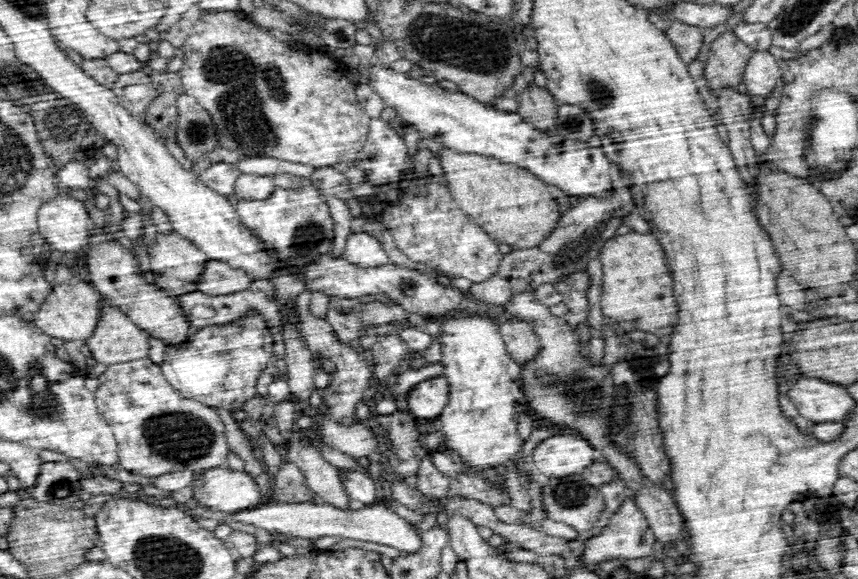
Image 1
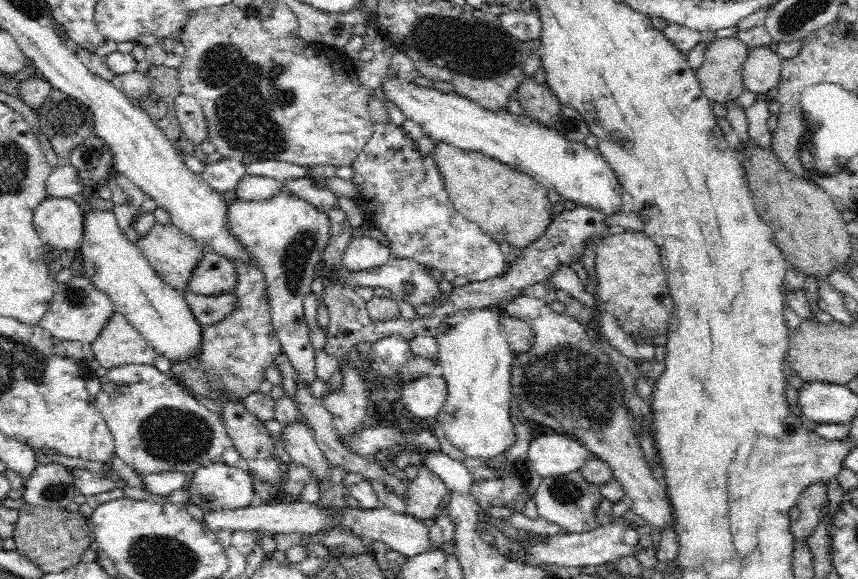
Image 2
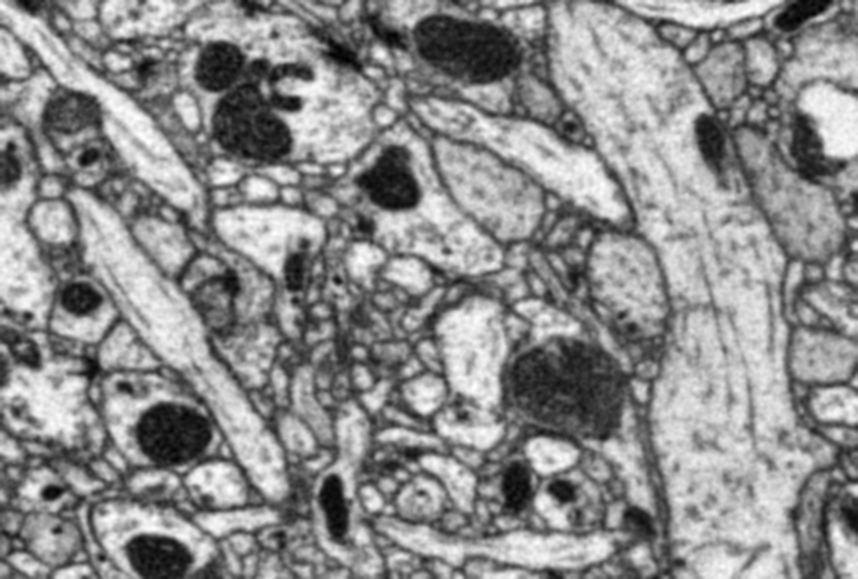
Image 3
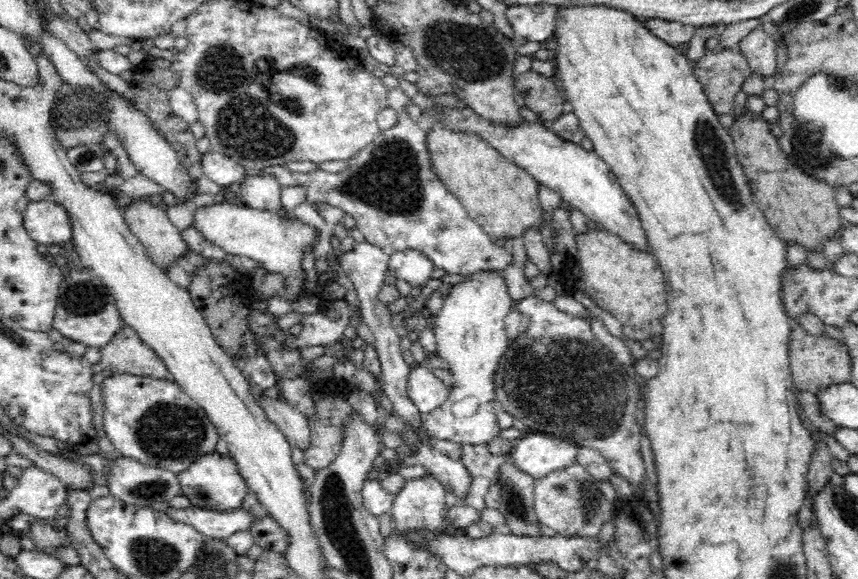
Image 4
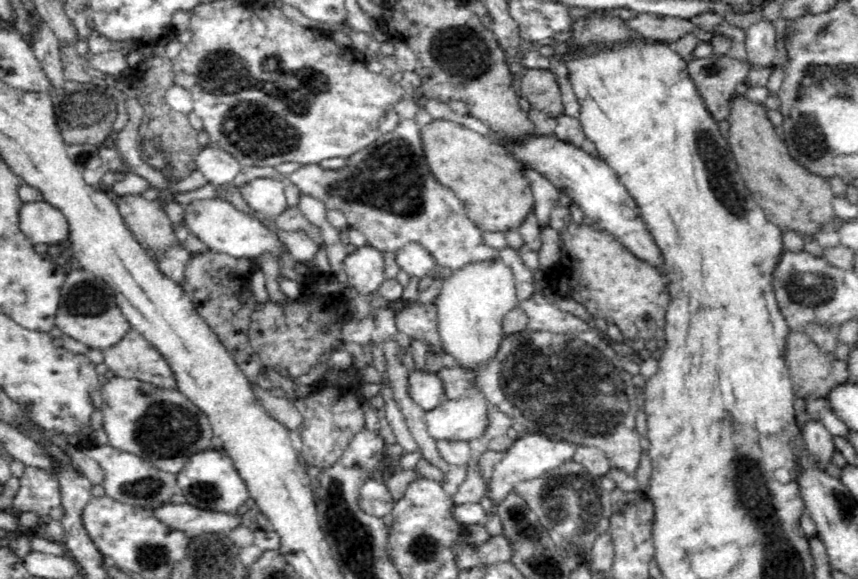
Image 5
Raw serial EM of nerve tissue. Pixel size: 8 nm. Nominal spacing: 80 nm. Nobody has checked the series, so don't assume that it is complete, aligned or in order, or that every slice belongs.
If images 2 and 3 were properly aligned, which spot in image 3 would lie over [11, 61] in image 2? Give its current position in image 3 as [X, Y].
[11, 61]

